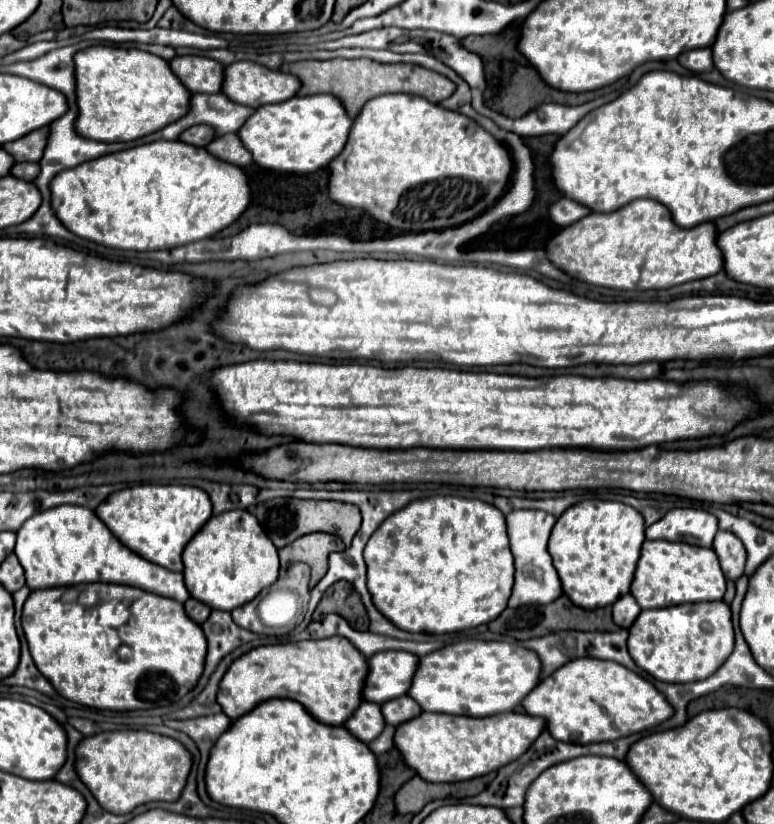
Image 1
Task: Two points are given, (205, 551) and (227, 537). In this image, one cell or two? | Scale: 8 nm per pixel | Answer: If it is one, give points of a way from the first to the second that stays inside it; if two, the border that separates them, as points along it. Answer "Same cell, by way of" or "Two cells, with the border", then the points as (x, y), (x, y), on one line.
Same cell, by way of (212, 544)

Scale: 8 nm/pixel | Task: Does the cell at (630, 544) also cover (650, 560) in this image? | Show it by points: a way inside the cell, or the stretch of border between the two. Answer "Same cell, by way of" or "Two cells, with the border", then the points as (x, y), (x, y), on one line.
Two cells, with the border (630, 594), (630, 588), (635, 576), (635, 571), (637, 570), (637, 563), (641, 558), (641, 549), (643, 543), (646, 540)

